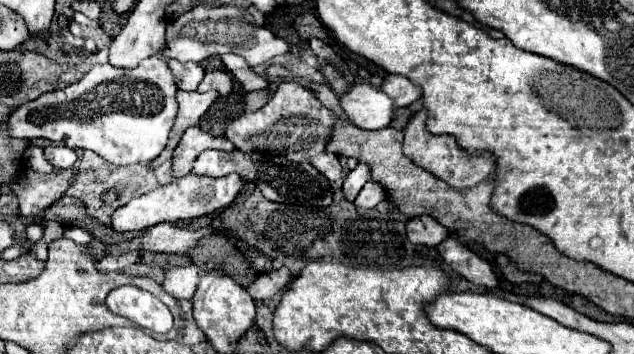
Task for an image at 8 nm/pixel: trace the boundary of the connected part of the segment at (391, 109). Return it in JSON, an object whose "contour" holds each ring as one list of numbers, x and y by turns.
{"contour":[[356,84,340,98,340,106,348,114,350,122,364,130,388,128,394,120,396,106,388,94,372,84]]}

